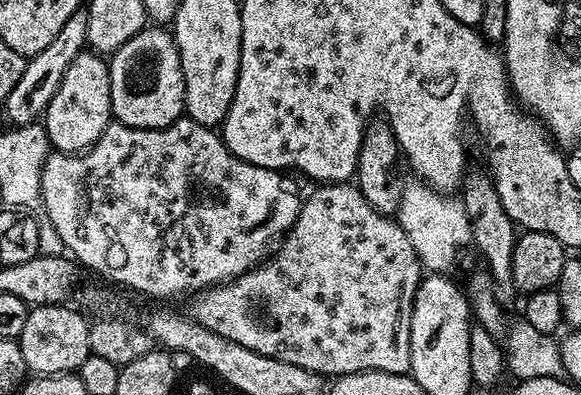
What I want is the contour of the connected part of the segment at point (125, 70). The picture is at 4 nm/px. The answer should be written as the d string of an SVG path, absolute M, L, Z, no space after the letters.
M145 26L130 42L111 53L108 60L112 115L119 123L135 128L165 128L185 115L184 79L178 46L171 31Z

